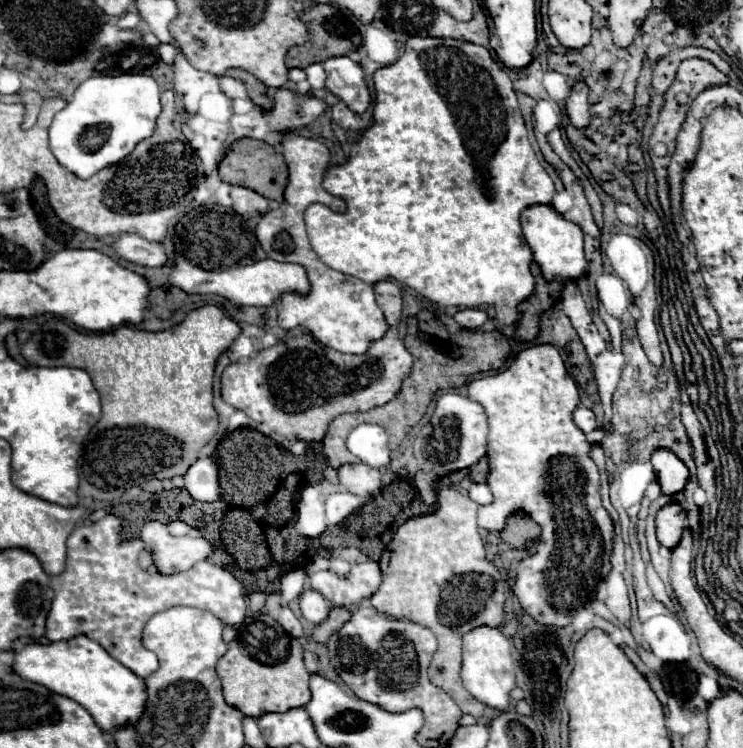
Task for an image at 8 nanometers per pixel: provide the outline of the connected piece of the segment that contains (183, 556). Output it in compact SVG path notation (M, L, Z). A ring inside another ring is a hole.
M146 521L140 535L146 549L154 555L158 571L164 575L188 571L212 555L212 543L204 537L172 537L160 521Z

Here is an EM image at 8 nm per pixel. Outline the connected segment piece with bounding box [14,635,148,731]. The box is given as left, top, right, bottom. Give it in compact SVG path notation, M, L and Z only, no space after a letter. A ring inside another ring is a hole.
M84 635L50 645L26 645L22 651L16 651L14 671L28 681L40 683L50 691L80 703L94 717L102 731L136 725L140 715L144 715L144 703L148 699L144 679L110 657L96 641Z

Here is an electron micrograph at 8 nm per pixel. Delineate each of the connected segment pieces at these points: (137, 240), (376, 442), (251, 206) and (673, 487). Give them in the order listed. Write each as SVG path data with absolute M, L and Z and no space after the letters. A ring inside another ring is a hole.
M120 235L114 243L114 249L122 259L146 267L162 267L168 261L162 243L146 241L140 235Z
M358 425L348 435L348 449L370 467L386 467L390 463L390 447L386 431L380 425Z
M232 187L230 197L234 201L234 211L240 213L242 217L256 217L268 211L270 201L248 187Z
M656 449L652 453L652 467L664 495L676 495L686 487L690 477L688 467L674 453L666 449Z

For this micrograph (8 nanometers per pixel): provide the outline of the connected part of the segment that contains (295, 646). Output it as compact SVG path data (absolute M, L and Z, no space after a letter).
M262 613L246 617L246 621L238 627L226 655L216 665L226 703L244 715L252 715L254 719L264 713L282 713L294 707L304 707L310 701L310 673L304 667L302 651L302 645L292 639L272 617Z

